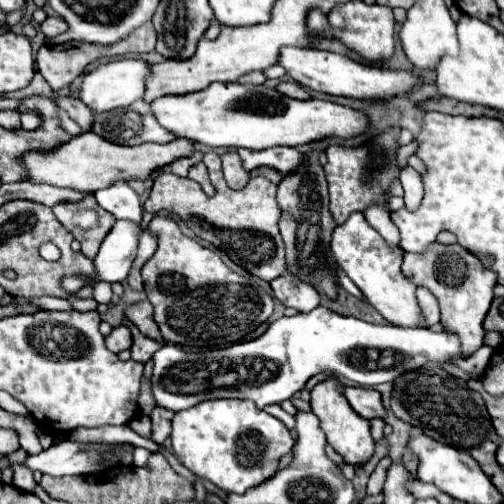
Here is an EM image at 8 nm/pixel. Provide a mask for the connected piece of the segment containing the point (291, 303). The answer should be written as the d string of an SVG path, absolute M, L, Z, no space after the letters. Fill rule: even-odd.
M290 273L280 275L278 279L270 281L270 285L276 299L280 299L286 307L294 307L302 313L308 313L320 305L320 293L310 283L304 283Z

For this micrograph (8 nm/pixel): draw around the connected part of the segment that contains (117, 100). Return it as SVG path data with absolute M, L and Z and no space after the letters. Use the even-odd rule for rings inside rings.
M126 57L126 59L112 61L112 63L104 63L98 69L84 75L84 83L82 83L82 89L80 89L80 99L88 107L94 107L92 111L112 111L112 109L128 107L136 99L144 99L148 75L150 75L150 65L142 59Z

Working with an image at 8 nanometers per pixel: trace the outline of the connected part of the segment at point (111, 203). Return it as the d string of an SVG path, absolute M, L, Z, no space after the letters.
M114 181L110 187L94 191L94 197L98 205L110 211L116 219L130 219L136 223L142 221L140 197L126 181Z

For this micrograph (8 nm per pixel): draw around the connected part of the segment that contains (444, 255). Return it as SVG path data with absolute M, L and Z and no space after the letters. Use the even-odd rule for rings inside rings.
M434 243L426 253L404 253L402 273L412 283L424 285L436 295L440 303L440 313L442 313L440 321L444 323L444 329L460 335L464 355L470 355L476 349L480 349L484 339L482 319L490 309L492 297L494 297L492 289L498 281L498 275L492 269L486 269L476 255L472 255L460 245Z

